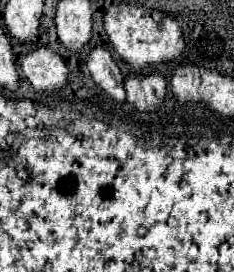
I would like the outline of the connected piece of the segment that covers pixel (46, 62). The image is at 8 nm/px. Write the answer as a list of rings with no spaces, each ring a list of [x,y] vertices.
[[[36,47],[22,55],[20,67],[38,93],[58,93],[68,83],[66,61],[50,47]]]

